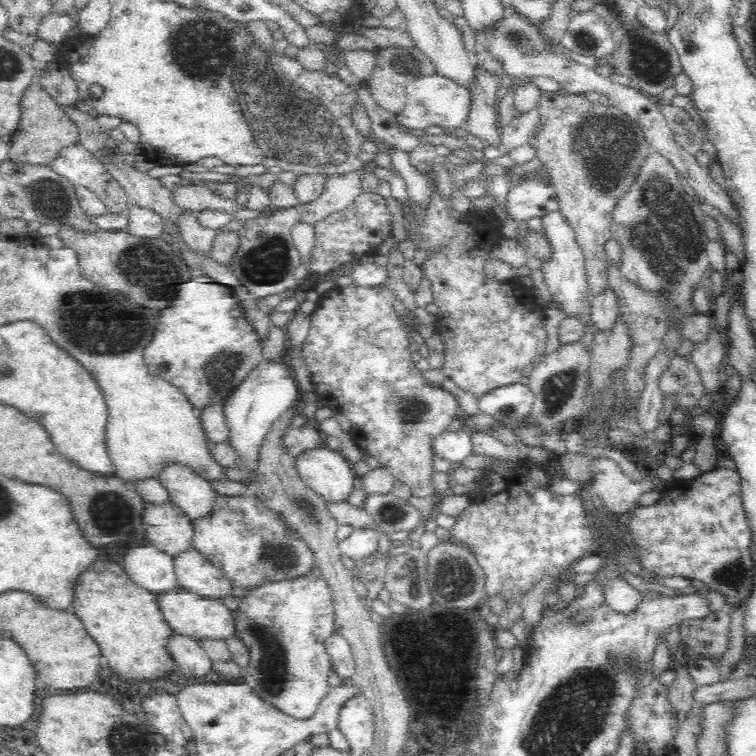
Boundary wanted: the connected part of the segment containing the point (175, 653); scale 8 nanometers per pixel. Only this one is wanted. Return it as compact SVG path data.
M175 634L167 649L177 663L180 675L204 679L213 672L212 660L197 640Z

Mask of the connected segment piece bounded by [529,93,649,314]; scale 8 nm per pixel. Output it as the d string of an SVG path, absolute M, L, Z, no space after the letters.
M544 93L539 100L543 131L537 140L529 143L535 148L537 157L547 167L550 184L557 193L559 212L564 215L568 224L575 232L575 241L583 250L584 255L584 298L580 298L586 314L591 311L598 297L609 290L610 258L604 253L606 242L613 238L611 222L619 200L629 192L635 176L649 154L642 130L629 116L612 110L610 106L596 105L581 96L566 96Z

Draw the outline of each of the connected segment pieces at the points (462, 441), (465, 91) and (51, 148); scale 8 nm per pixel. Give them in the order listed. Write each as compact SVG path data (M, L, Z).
M469 427L461 431L448 431L435 438L434 451L438 458L448 460L454 467L472 455L472 438Z
M438 74L425 75L415 79L406 86L407 102L405 108L399 111L397 120L400 128L406 127L412 130L423 130L430 126L445 127L448 129L465 128L471 110L471 93L467 86L460 85L450 78Z
M32 85L21 98L21 109L24 120L22 130L16 134L9 145L8 158L24 164L50 165L58 158L60 151L67 146L79 144L80 130L68 117L64 106L56 102L40 86Z

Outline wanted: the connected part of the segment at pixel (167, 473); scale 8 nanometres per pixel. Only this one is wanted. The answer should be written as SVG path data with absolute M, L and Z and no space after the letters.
M170 465L157 478L164 488L168 489L173 504L183 510L190 520L198 521L201 518L211 517L215 513L219 494L205 478L184 465Z

